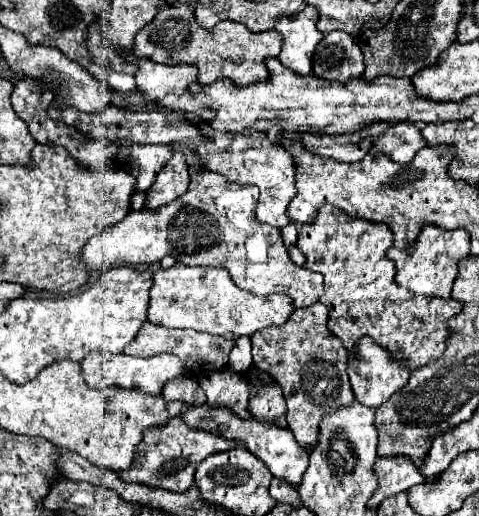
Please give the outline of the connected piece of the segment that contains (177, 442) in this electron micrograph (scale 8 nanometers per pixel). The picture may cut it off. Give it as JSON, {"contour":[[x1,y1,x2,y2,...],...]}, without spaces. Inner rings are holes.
{"contour":[[172,418,166,426,152,426,144,430,144,440,142,440,142,462,134,462,130,470,116,472,124,482,132,484,146,484,152,488,164,488,170,492,184,494,192,488,194,482,194,472,196,466,210,454,230,450,238,446,236,442,218,436,218,434,208,434,202,430,188,430,188,426,182,422,182,418]]}

